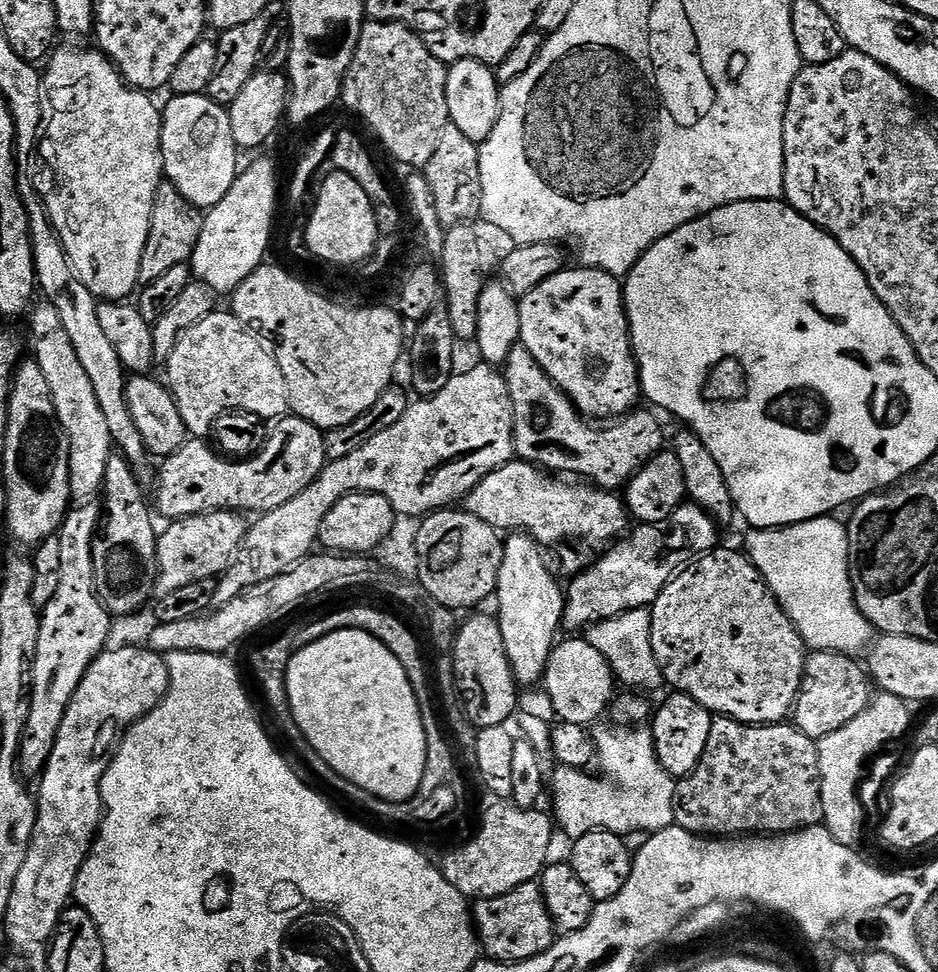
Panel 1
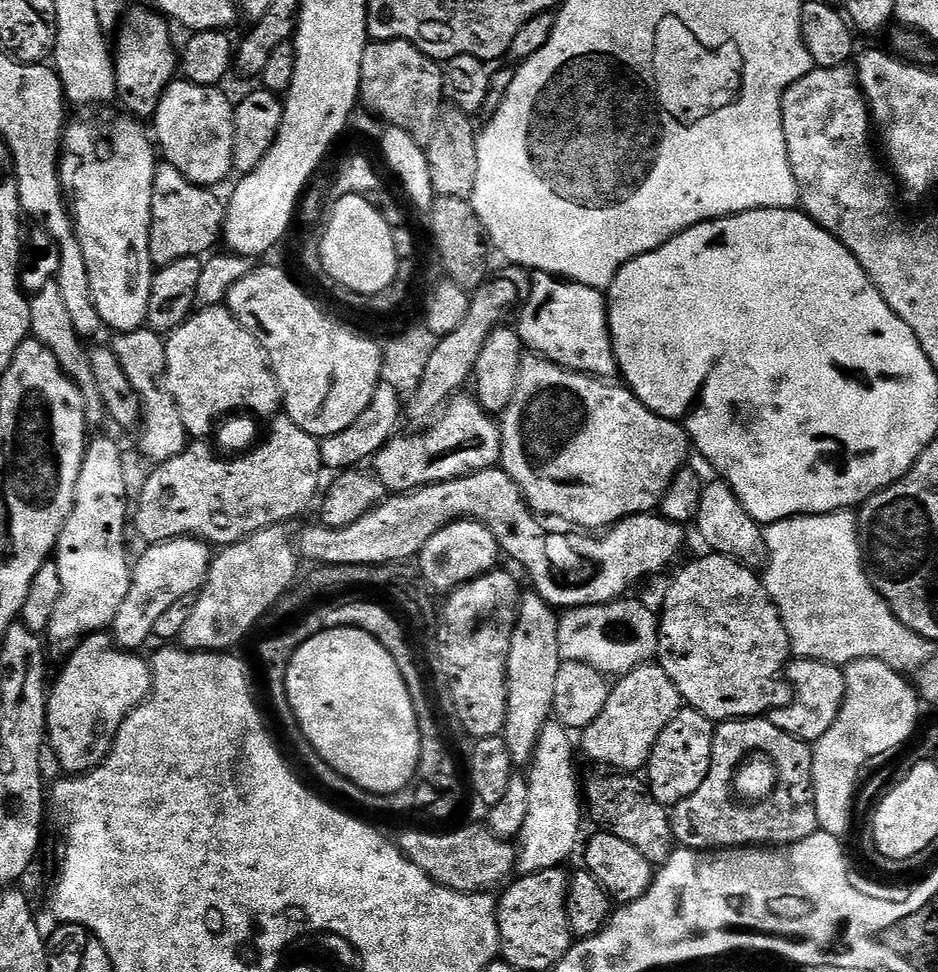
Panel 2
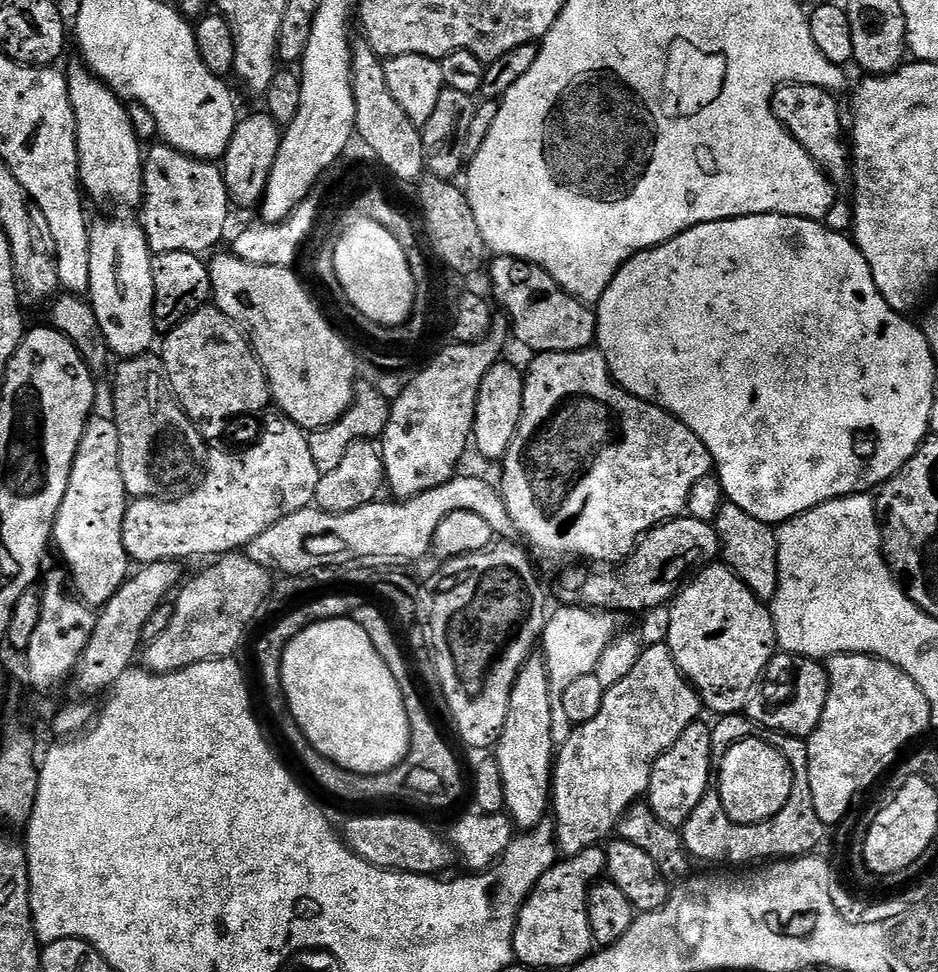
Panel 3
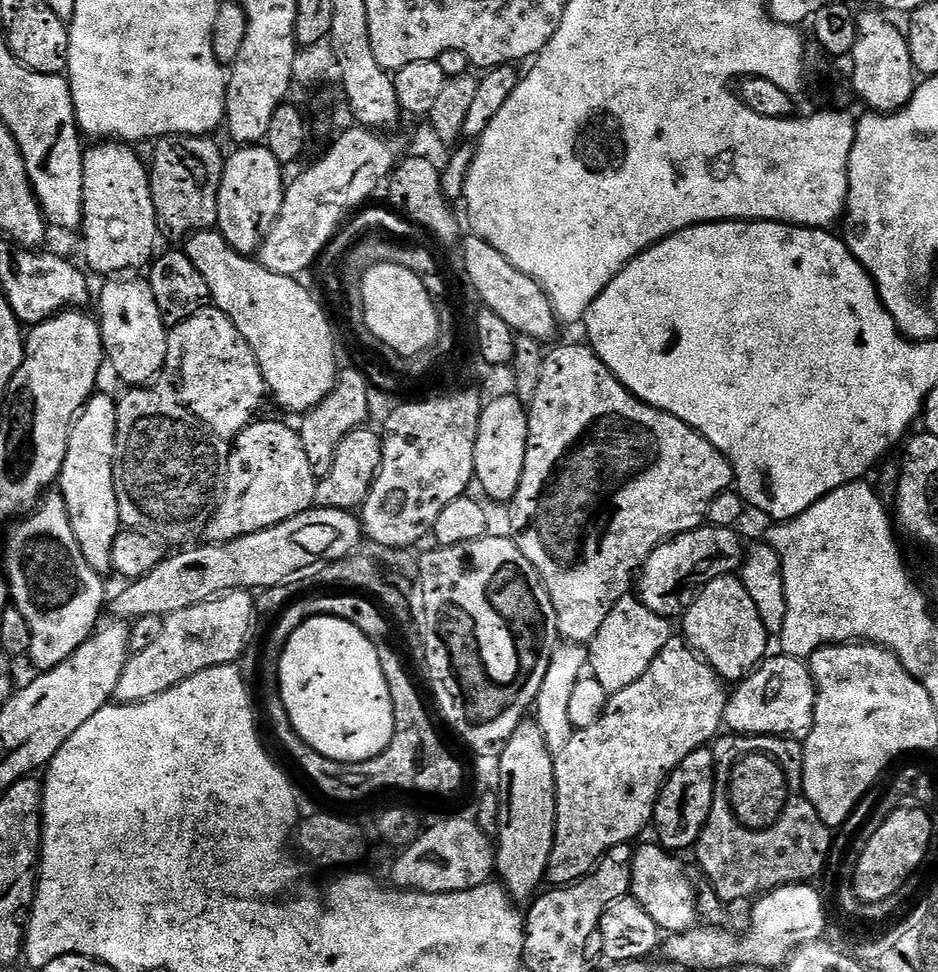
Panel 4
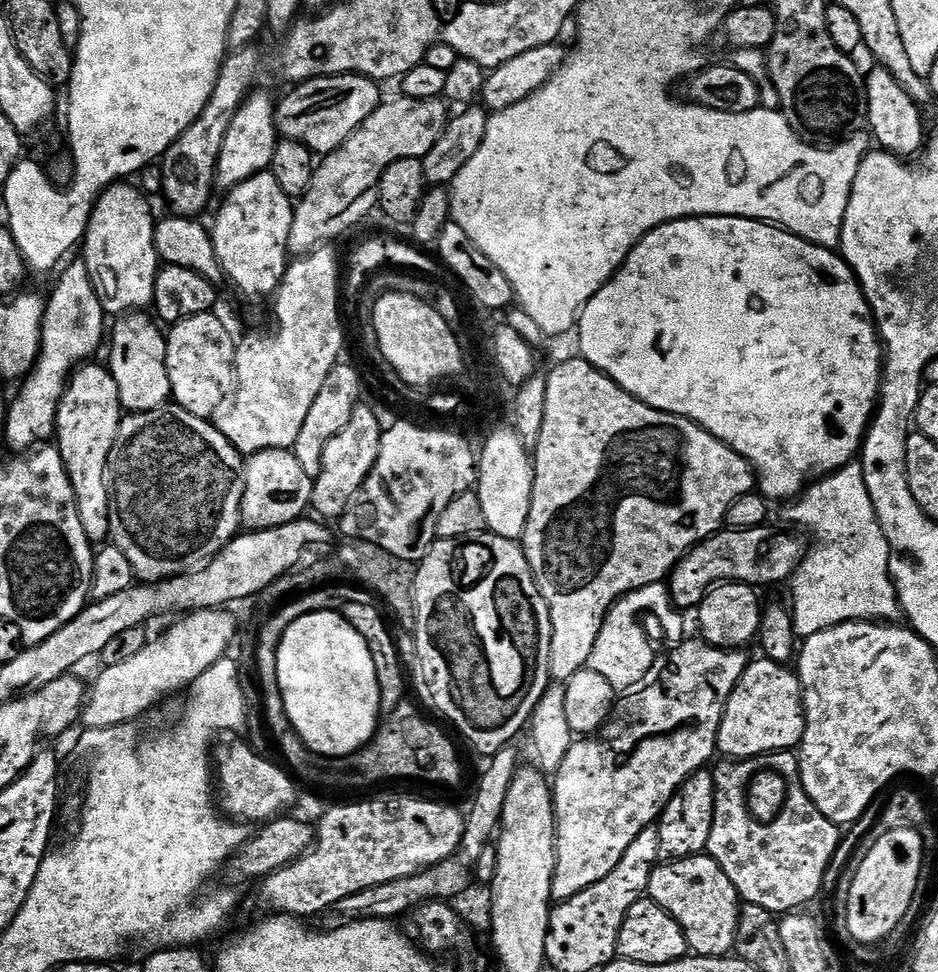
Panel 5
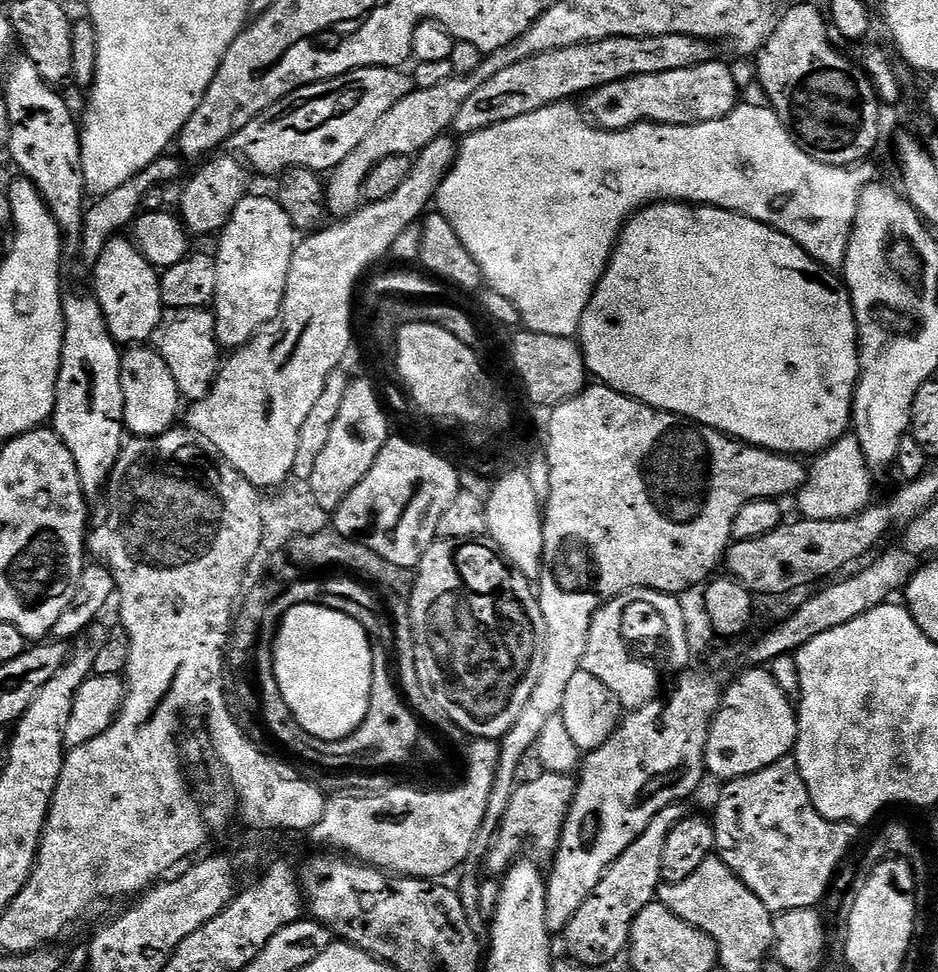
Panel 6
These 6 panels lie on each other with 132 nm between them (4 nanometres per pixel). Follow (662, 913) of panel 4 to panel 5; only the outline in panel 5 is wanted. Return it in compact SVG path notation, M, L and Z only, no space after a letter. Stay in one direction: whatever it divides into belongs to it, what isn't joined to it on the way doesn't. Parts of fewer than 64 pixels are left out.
M701 854L685 860L657 863L655 870L650 874L646 896L658 906L662 906L662 910L666 910L666 914L670 914L670 918L674 918L674 922L678 922L678 926L684 928L686 942L695 955L726 956L733 951L742 901L738 890L734 890L734 882L726 878L722 866L718 866L714 858Z

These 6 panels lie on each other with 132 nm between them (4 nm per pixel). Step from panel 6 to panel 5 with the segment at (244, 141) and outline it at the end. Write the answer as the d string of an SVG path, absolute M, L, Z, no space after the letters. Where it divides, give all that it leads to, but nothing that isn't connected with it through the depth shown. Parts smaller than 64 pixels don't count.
M359 74L315 76L312 80L297 83L293 88L296 89L286 93L284 101L281 99L276 105L276 127L283 139L302 142L313 154L327 154L341 148L382 103L381 85L368 76Z

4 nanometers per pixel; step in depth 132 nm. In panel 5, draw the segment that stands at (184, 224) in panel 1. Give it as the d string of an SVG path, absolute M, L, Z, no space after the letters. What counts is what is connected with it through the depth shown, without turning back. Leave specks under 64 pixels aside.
M252 46L241 48L233 51L225 59L224 65L220 67L220 73L216 79L214 94L210 94L210 102L206 102L206 106L202 110L200 117L164 151L162 157L162 165L164 164L164 196L168 199L169 206L172 207L169 209L177 216L186 216L189 218L199 217L201 215L199 212L207 206L208 199L211 198L212 192L214 193L216 167L218 166L218 154L222 146L222 138L226 134L226 130L230 126L234 114L240 109L240 105L248 99L250 93L257 87L256 50Z

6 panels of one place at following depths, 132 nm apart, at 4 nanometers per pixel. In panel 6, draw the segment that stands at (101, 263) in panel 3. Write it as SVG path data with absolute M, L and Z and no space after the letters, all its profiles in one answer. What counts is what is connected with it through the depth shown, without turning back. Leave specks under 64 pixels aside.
M132 346L120 357L122 398L124 399L124 427L133 437L160 436L177 423L182 397L174 374L166 366L163 356L152 346Z

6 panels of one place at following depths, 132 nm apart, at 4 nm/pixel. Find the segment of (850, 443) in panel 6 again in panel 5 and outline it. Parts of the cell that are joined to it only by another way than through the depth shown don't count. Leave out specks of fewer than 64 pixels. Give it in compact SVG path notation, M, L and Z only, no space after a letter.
M860 463L847 464L837 472L829 472L819 480L809 483L792 506L793 518L798 523L805 524L816 539L816 545L813 548L811 545L805 551L804 560L790 581L790 611L797 637L807 638L827 628L849 624L855 620L895 621L901 615L901 611L900 599L896 596L896 587L890 575L892 548L886 542L886 534L882 534L882 526L878 526L878 514L874 514L874 502L870 502L870 490L866 490L866 478Z

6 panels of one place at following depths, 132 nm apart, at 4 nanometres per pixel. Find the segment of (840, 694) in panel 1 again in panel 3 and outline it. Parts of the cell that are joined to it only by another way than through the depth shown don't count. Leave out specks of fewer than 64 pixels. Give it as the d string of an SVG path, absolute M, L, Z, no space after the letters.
M780 652L773 656L765 670L762 683L752 693L752 699L748 701L746 715L753 725L770 732L782 732L786 736L799 736L807 738L818 726L822 718L822 710L826 706L828 697L828 669L821 661L808 660L804 656L791 656L788 652Z

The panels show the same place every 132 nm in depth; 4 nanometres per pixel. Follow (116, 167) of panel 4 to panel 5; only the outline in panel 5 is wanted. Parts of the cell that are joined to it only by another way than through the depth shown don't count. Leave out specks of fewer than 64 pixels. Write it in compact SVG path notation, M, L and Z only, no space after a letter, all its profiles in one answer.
M132 182L114 183L100 193L88 229L84 231L82 259L109 317L119 318L151 305L156 275L162 267L154 242L157 223L157 217L152 217L147 198Z

